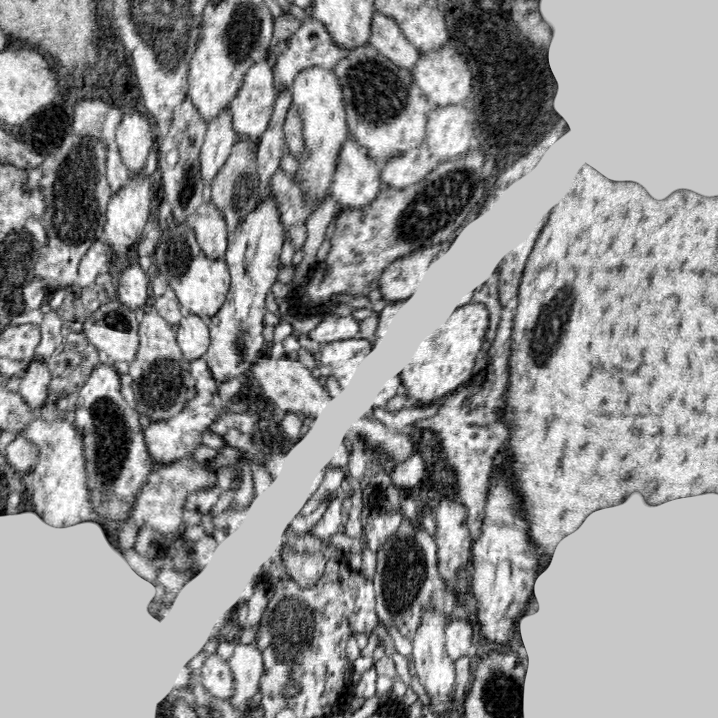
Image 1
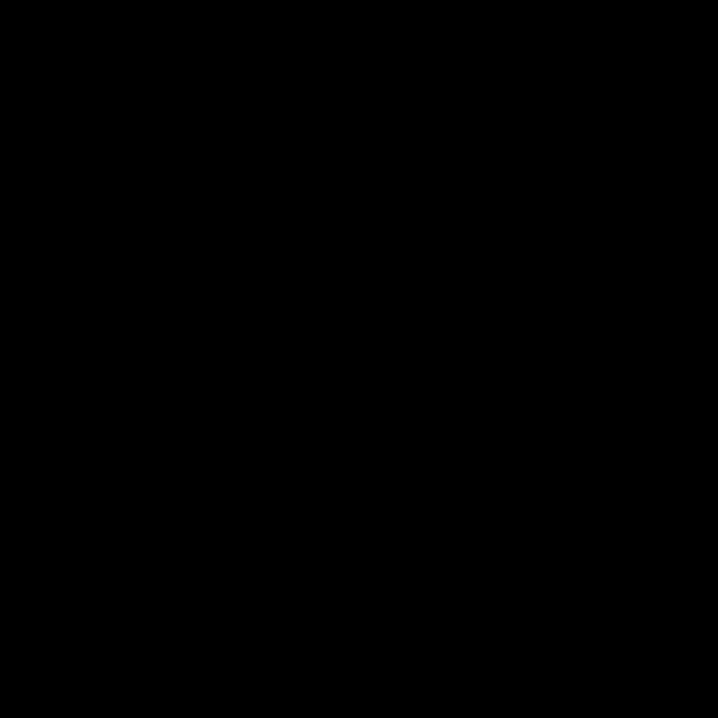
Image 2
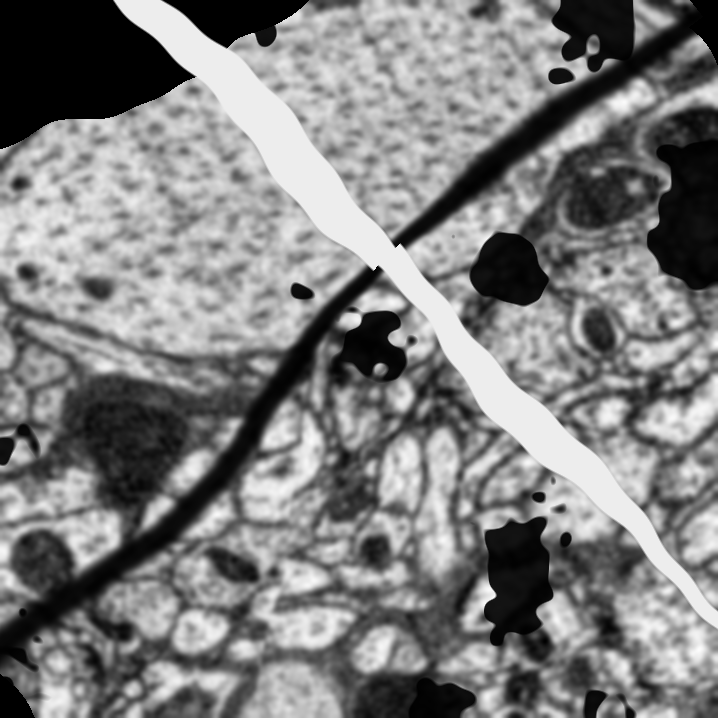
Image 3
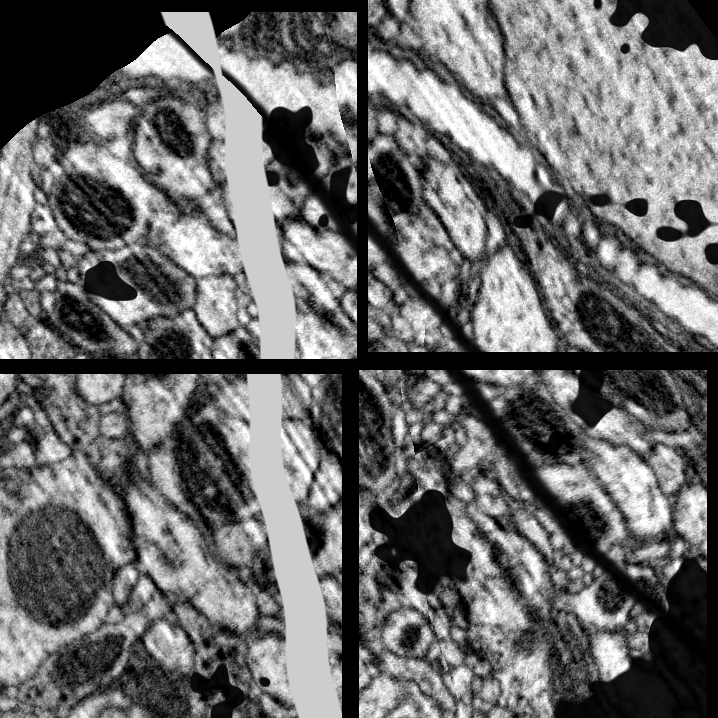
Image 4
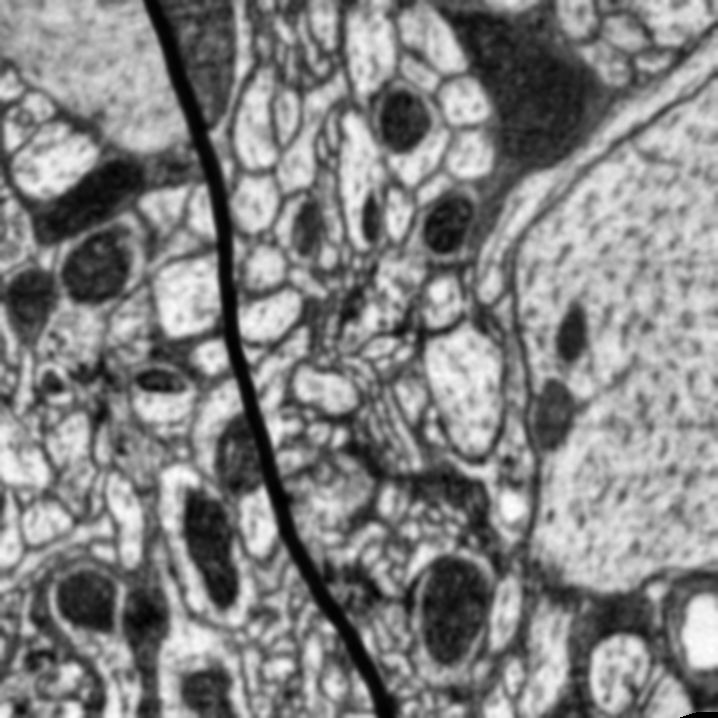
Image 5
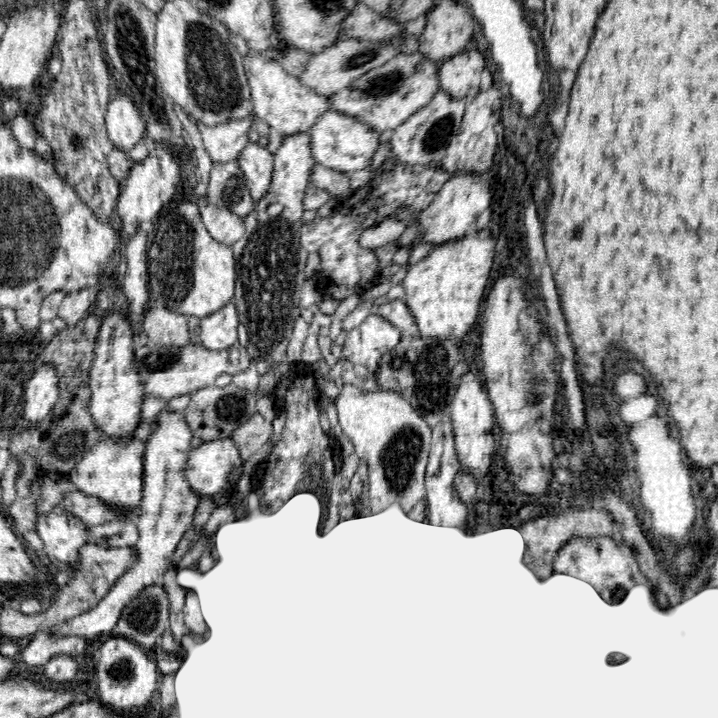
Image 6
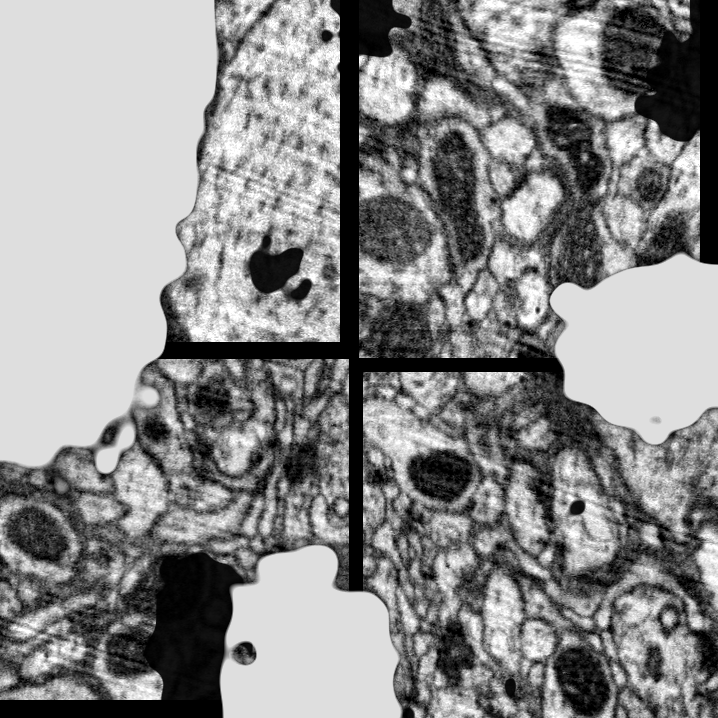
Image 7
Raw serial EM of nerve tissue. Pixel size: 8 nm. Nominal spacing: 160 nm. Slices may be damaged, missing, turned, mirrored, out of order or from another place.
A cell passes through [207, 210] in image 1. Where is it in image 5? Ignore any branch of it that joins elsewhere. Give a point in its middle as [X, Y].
[267, 272]

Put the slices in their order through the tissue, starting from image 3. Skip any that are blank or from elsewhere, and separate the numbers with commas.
3, 5, 1, 7, 6, 4

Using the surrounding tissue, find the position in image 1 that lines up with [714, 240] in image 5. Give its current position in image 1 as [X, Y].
[690, 244]

